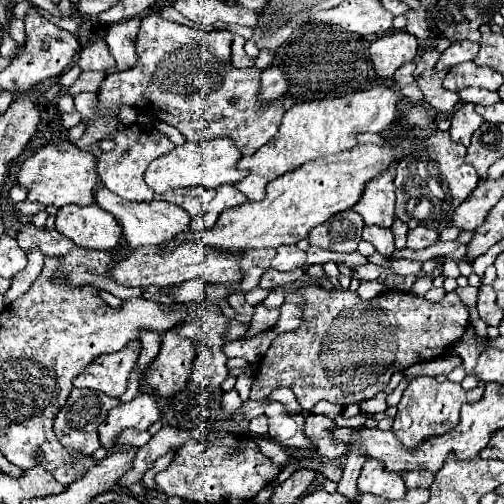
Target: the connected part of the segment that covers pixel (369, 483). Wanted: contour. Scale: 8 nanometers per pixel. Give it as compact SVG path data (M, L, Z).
M368 458L362 466L362 472L358 476L358 490L370 492L384 498L404 498L406 486L404 478L398 472L388 472L382 462L374 462L374 458Z

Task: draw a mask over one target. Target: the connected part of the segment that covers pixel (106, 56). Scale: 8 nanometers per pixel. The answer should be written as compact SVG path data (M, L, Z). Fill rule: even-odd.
M98 40L86 48L82 48L80 52L80 60L78 66L88 72L88 70L100 70L100 72L108 72L108 68L114 66L114 58L108 52L108 46L104 40Z

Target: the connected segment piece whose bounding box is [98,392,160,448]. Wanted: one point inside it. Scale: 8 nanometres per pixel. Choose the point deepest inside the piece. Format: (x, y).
(143, 410)

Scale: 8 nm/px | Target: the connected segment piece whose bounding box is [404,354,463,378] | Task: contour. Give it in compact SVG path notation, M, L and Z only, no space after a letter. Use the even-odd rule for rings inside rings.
M446 354L445 356L437 358L433 361L412 364L408 370L404 370L404 377L413 378L418 376L447 376L453 369L462 366L462 364L463 360L460 360L460 356Z

